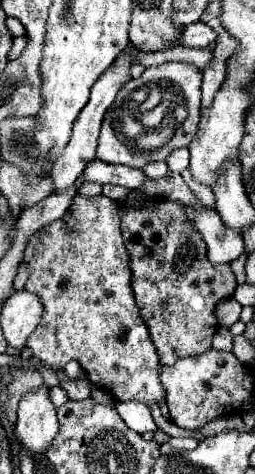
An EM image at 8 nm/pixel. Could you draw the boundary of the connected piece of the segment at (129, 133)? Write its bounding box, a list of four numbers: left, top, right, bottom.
[97,62,203,170]

